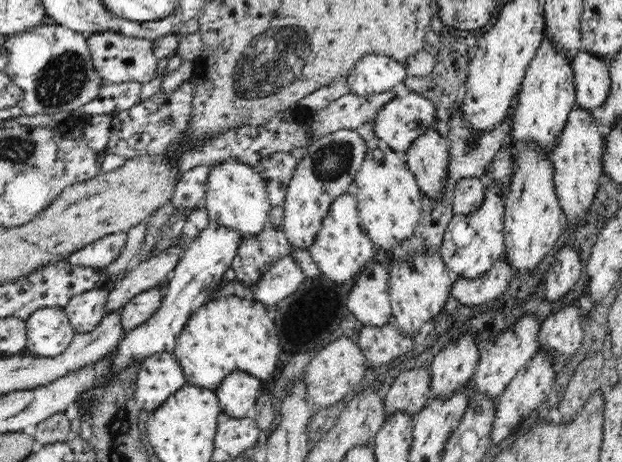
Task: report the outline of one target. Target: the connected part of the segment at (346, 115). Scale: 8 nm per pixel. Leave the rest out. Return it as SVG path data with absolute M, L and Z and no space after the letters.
M391 92L369 96L345 94L313 114L313 122L309 124L307 133L311 135L312 141L316 141L338 130L356 131L367 121L373 121L380 108L391 99Z

